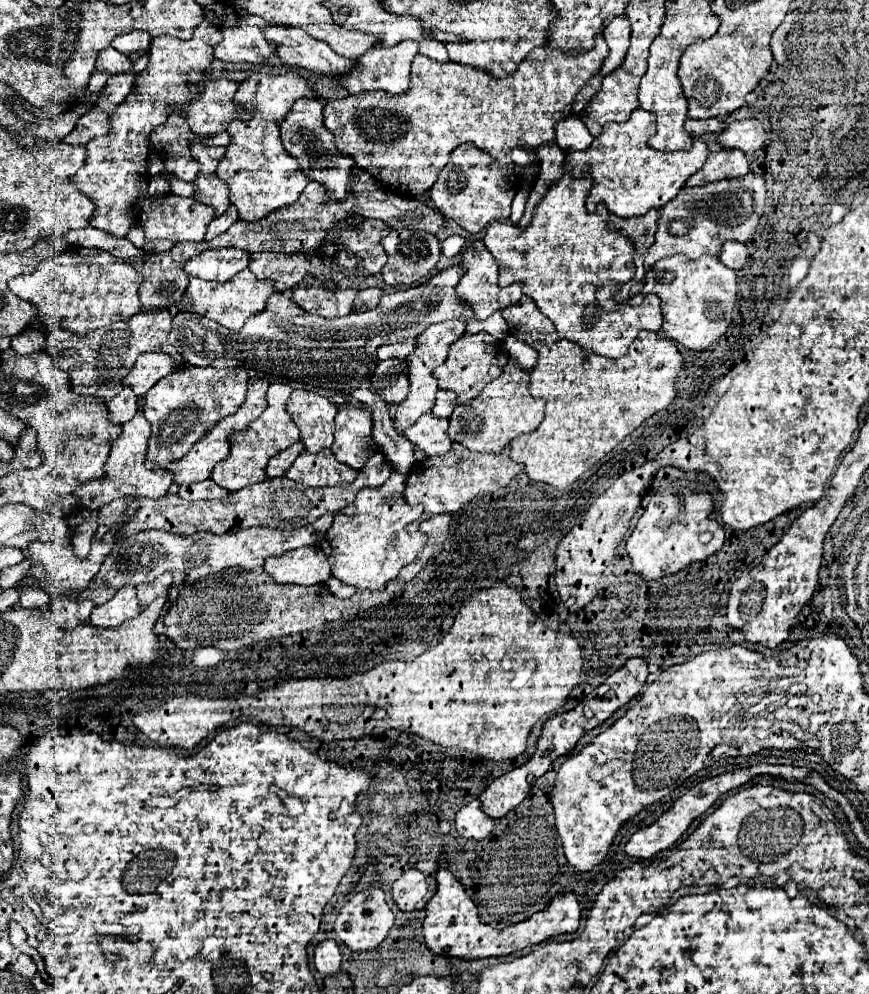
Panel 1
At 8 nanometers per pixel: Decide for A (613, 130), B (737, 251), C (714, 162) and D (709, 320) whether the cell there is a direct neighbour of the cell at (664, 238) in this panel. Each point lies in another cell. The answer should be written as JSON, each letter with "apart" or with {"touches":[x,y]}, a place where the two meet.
{"A":{"touches":[674,197]},"B":{"touches":[727,241]},"C":{"touches":[716,181]},"D":{"touches":[685,256]}}

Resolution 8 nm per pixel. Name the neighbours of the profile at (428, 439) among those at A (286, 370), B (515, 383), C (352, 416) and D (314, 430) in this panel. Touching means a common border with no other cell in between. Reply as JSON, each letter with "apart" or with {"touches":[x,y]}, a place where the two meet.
{"A":{"touches":[408,440]},"B":{"touches":[447,431]},"C":"apart","D":"apart"}

